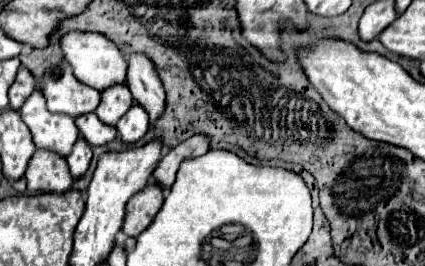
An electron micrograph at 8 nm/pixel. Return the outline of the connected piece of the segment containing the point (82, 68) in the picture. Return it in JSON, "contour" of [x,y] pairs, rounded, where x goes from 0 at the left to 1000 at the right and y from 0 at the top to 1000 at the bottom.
{"contour":[[[172,113],[172,120],[158,120],[148,143],[144,143],[144,188],[148,188],[148,211],[153,226],[167,241],[176,286],[214,323],[214,331],[228,331],[228,338],[242,338],[242,331],[256,331],[275,308],[294,308],[294,218],[289,203],[280,195],[280,180],[242,128],[233,120],[186,120],[186,113]]]}

